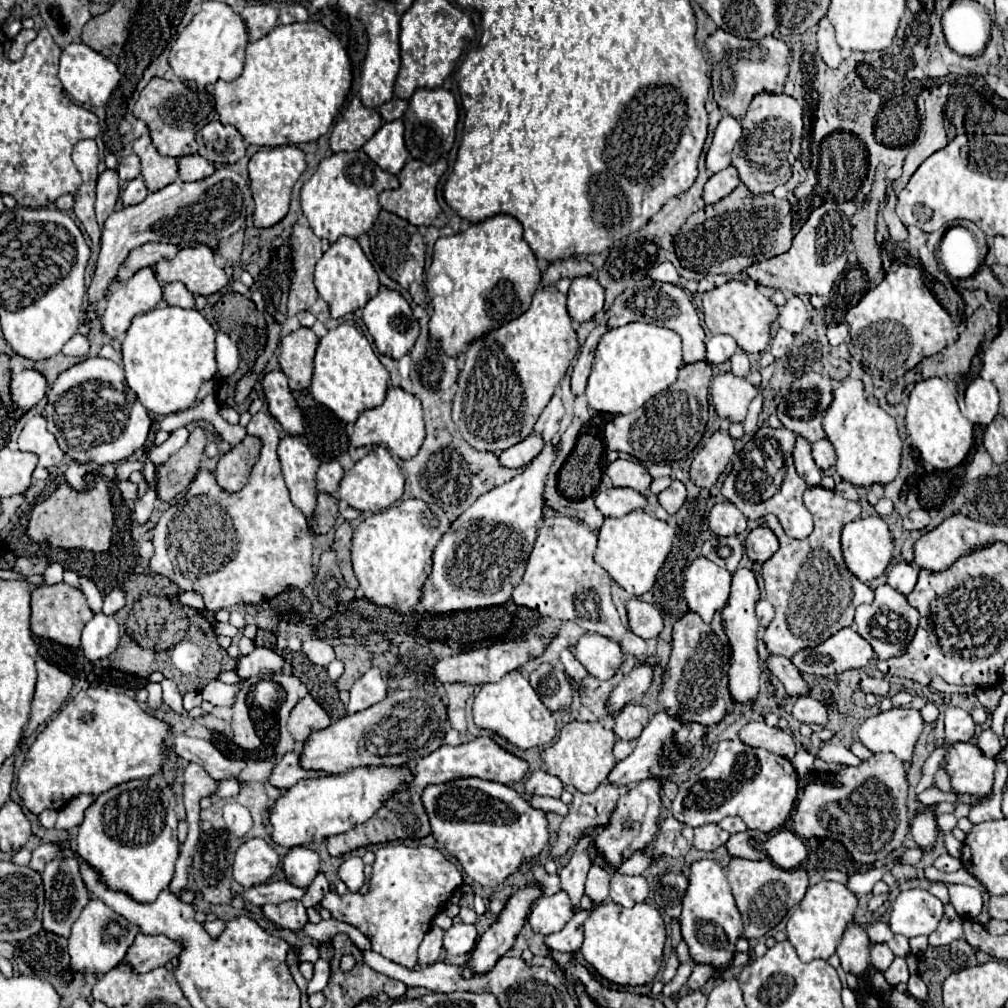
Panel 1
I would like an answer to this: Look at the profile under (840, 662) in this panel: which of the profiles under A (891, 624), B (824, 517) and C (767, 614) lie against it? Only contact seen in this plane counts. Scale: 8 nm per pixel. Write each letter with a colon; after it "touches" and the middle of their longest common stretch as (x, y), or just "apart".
A: touches (865, 640)
B: touches (822, 641)
C: apart

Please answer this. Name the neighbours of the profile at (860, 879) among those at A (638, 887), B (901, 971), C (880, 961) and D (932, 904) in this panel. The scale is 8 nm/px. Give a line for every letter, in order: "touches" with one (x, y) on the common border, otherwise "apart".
A: apart
B: apart
C: apart
D: apart

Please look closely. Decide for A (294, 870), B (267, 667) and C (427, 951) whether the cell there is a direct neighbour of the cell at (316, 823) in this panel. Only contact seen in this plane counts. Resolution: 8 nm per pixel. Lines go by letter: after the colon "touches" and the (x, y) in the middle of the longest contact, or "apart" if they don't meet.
A: touches (299, 846)
B: apart
C: apart

